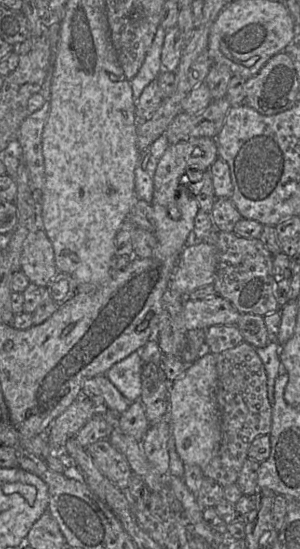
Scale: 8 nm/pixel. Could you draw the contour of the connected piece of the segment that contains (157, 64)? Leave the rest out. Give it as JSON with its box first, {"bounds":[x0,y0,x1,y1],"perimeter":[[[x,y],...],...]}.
{"bounds":[130,25,165,99],"perimeter":[[[159,25],[143,64],[138,73],[130,80],[133,96],[138,99],[143,89],[157,78],[162,70],[161,53],[164,44],[165,29]]]}

